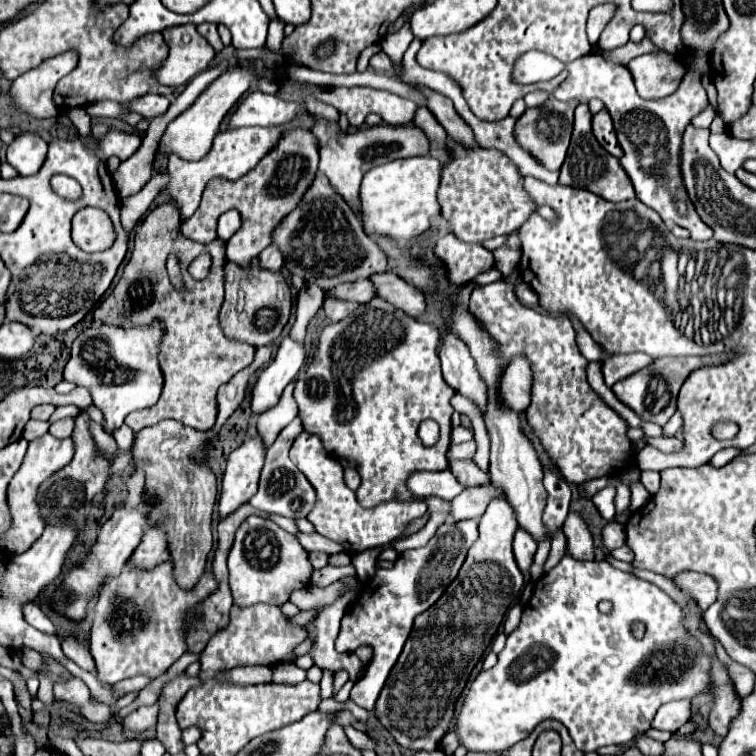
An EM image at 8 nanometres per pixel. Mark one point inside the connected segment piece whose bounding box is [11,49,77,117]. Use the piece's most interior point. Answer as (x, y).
(33, 91)

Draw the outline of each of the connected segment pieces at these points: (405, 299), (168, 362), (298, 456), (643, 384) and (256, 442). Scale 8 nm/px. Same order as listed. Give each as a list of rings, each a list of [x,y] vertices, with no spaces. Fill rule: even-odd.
[[[385,271],[385,273],[375,273],[369,279],[375,287],[377,297],[385,299],[387,303],[391,303],[393,307],[405,311],[407,315],[419,317],[425,311],[427,303],[425,303],[423,293],[417,287],[403,281],[399,275]]]
[[[173,203],[155,207],[143,223],[135,231],[135,247],[129,263],[123,269],[119,283],[113,293],[103,299],[93,311],[93,321],[103,325],[119,325],[123,329],[135,325],[149,325],[151,321],[161,321],[165,335],[159,345],[159,367],[163,371],[163,391],[151,409],[133,411],[125,417],[125,423],[139,431],[143,427],[155,425],[163,419],[175,419],[183,425],[189,425],[197,431],[209,431],[215,425],[217,417],[217,389],[221,383],[227,383],[237,371],[251,365],[255,347],[247,343],[227,341],[223,331],[219,329],[219,309],[223,303],[223,277],[225,277],[225,241],[215,239],[209,245],[195,243],[185,239],[179,233],[179,211]],[[169,255],[179,257],[179,265],[187,269],[187,265],[199,255],[211,255],[211,271],[203,281],[183,279],[183,289],[175,289],[169,281],[165,261]]]
[[[301,433],[293,447],[291,447],[291,461],[301,469],[301,473],[309,479],[309,483],[317,491],[317,505],[307,517],[319,535],[333,539],[341,545],[347,543],[349,551],[359,553],[365,549],[373,549],[379,545],[389,545],[397,537],[401,537],[407,529],[407,525],[419,517],[425,515],[427,507],[421,501],[411,501],[411,503],[399,503],[399,501],[389,501],[383,503],[375,509],[363,509],[357,503],[355,491],[351,491],[345,481],[343,481],[343,467],[339,461],[329,457],[323,449],[323,443],[317,435],[313,433]]]
[[[713,355],[713,357],[659,357],[653,359],[653,363],[637,373],[633,373],[627,379],[617,381],[611,389],[617,395],[617,399],[621,403],[625,403],[627,407],[631,407],[641,419],[645,421],[653,421],[657,425],[665,425],[671,415],[675,413],[675,397],[683,385],[683,381],[687,379],[687,373],[691,373],[697,367],[703,365],[717,365],[727,361],[727,355]]]
[[[253,437],[237,447],[229,459],[223,473],[223,489],[219,497],[219,517],[231,515],[243,503],[247,503],[257,491],[259,473],[263,467],[265,447],[261,437]]]

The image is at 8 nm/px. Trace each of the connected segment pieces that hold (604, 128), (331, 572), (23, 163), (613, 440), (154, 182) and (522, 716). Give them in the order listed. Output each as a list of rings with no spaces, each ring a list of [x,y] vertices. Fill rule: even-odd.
[[[601,109],[597,115],[593,115],[593,133],[597,137],[597,141],[615,157],[621,157],[623,151],[619,149],[617,137],[615,137],[615,129],[613,129],[613,121],[611,115],[607,113],[607,109]]]
[[[345,565],[345,567],[323,567],[323,569],[313,571],[311,583],[317,585],[317,587],[327,587],[333,581],[337,581],[339,577],[345,577],[345,575],[355,575],[355,567],[353,565]]]
[[[33,133],[15,135],[7,147],[7,161],[19,171],[19,175],[35,175],[47,155],[47,143]]]
[[[519,273],[511,277],[499,279],[491,285],[479,285],[473,291],[469,311],[483,325],[483,329],[497,343],[499,353],[503,357],[503,371],[511,363],[515,355],[525,355],[531,371],[533,371],[533,387],[531,387],[531,405],[525,409],[527,423],[533,433],[539,437],[545,453],[551,457],[559,473],[569,483],[585,483],[589,479],[597,479],[603,475],[613,475],[627,469],[633,463],[633,443],[627,439],[627,423],[589,387],[587,383],[587,365],[589,361],[581,355],[577,347],[577,333],[567,315],[549,315],[537,313],[525,305],[521,305],[513,293],[513,287],[521,281]]]
[[[161,171],[153,173],[151,181],[139,193],[121,201],[121,225],[127,233],[137,225],[137,221],[143,217],[143,213],[149,209],[155,195],[165,187],[167,181],[169,181],[167,173],[161,173]]]
[[[565,555],[555,569],[551,569],[549,573],[541,575],[535,581],[535,589],[533,589],[533,595],[531,595],[529,603],[523,609],[521,623],[507,637],[507,645],[499,653],[497,665],[491,667],[489,671],[481,671],[475,677],[475,681],[471,683],[469,693],[465,697],[465,703],[463,703],[463,709],[457,715],[457,719],[455,719],[455,731],[461,737],[461,745],[465,745],[469,751],[495,751],[495,753],[503,753],[503,749],[509,749],[511,745],[515,745],[521,739],[527,739],[531,735],[531,731],[541,721],[555,719],[555,721],[563,723],[569,729],[569,733],[571,733],[577,749],[583,751],[583,753],[589,753],[589,751],[597,751],[599,747],[605,747],[605,745],[623,745],[623,743],[629,743],[637,733],[645,733],[651,727],[653,715],[655,715],[655,711],[661,705],[665,705],[669,701],[679,701],[679,699],[693,699],[699,693],[703,693],[709,687],[709,681],[711,681],[709,673],[711,673],[711,655],[705,655],[703,649],[701,649],[701,643],[693,635],[687,633],[687,629],[683,627],[681,607],[667,593],[663,593],[657,585],[653,585],[649,581],[637,579],[631,573],[625,573],[625,571],[619,571],[619,569],[611,567],[607,561],[577,561],[571,555]],[[603,599],[607,599],[607,601],[613,603],[613,609],[609,613],[599,613],[599,609],[597,609],[599,601],[603,601]],[[637,621],[645,623],[645,627],[647,627],[643,639],[637,639],[633,635],[633,631],[631,631],[631,625],[637,623]]]

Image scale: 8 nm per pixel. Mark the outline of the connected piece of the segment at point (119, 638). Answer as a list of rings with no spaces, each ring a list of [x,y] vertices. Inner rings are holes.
[[[171,561],[161,563],[151,571],[139,571],[125,565],[119,577],[103,585],[95,605],[89,645],[97,665],[97,679],[113,685],[139,673],[149,677],[163,675],[187,651],[185,631],[181,631],[185,609],[209,597],[209,593],[215,591],[215,585],[213,575],[205,573],[191,591],[179,589],[173,579]]]

